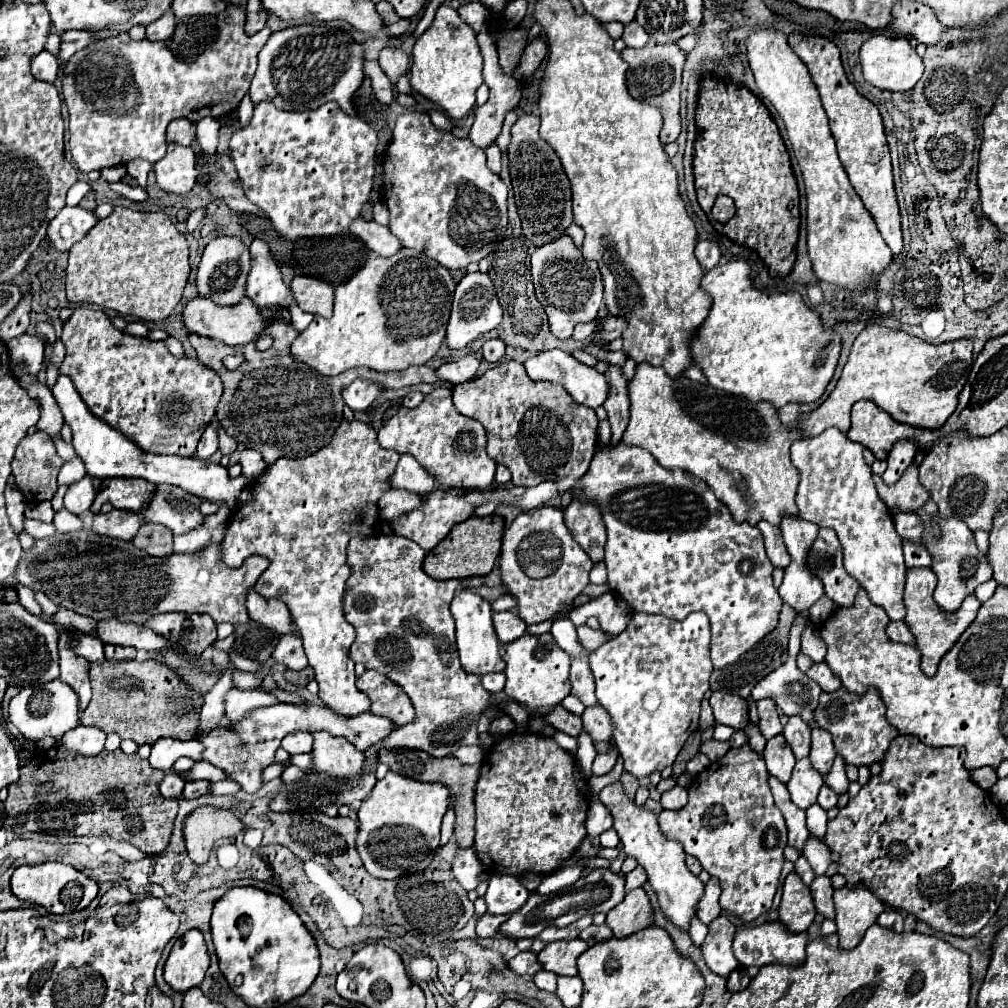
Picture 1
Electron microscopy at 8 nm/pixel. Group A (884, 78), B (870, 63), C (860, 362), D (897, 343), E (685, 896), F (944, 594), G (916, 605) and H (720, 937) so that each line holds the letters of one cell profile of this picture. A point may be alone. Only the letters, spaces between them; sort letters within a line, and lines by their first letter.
A B
C D
E
F
G
H

